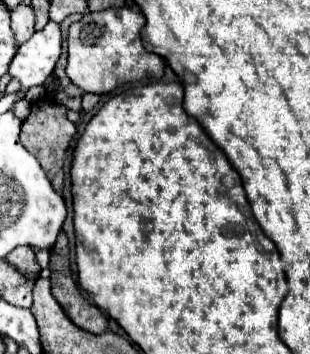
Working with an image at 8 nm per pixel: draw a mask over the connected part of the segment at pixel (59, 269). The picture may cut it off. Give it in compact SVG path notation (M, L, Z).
M62 230L54 248L50 250L50 282L52 282L52 294L62 306L62 310L68 314L68 318L80 326L86 332L102 334L108 330L106 316L92 304L86 302L80 288L76 286L72 272L70 272L70 248L66 232Z

